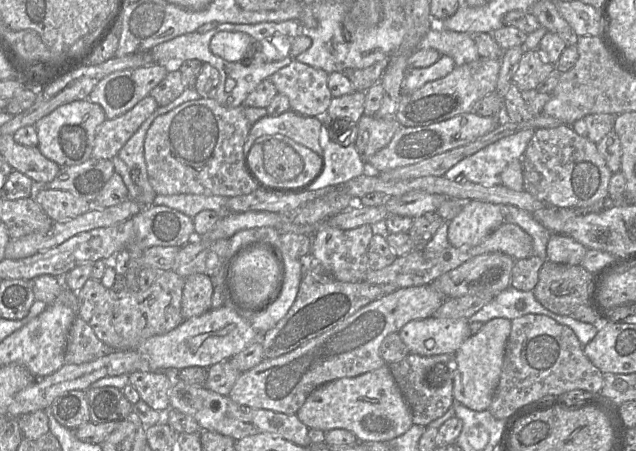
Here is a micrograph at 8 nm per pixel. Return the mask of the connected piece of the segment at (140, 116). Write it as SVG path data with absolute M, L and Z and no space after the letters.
M147 96L125 114L106 119L96 132L91 158L112 160L158 107L153 97Z

